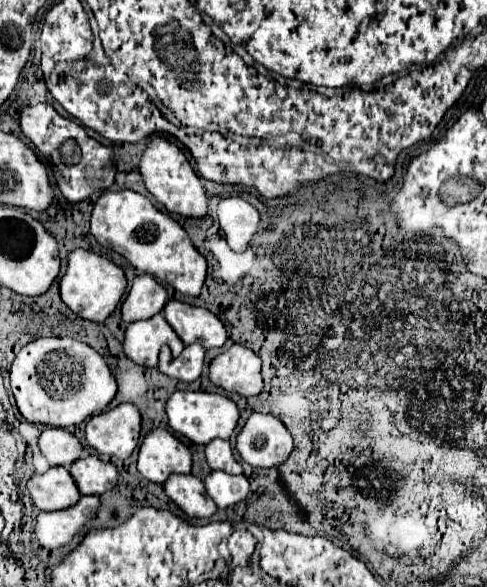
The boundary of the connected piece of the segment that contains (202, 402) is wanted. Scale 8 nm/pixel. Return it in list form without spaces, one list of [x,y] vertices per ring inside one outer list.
[[[174,391],[166,401],[166,415],[170,421],[170,427],[190,439],[192,443],[206,445],[212,439],[230,439],[236,421],[238,421],[238,407],[232,399],[218,395],[218,393],[202,393],[202,391]]]

